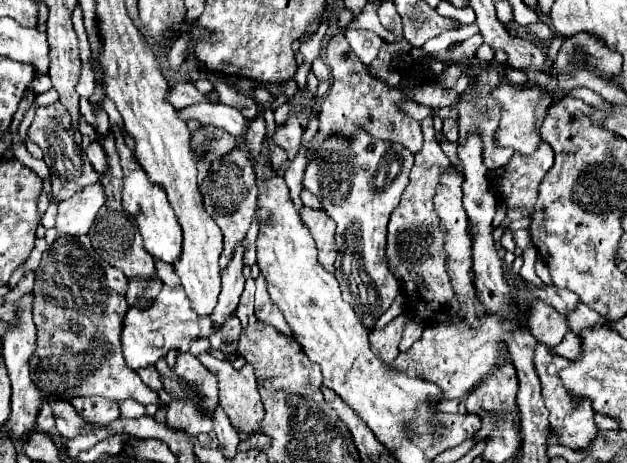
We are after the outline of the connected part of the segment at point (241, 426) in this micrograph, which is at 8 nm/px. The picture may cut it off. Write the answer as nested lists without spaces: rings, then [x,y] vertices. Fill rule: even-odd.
[[[204,354],[200,356],[200,362],[204,362],[204,366],[208,366],[216,378],[218,378],[218,386],[220,386],[220,406],[224,408],[224,412],[228,414],[228,418],[232,420],[232,426],[244,434],[256,434],[260,432],[260,422],[264,420],[264,404],[262,404],[262,398],[260,398],[260,392],[258,392],[258,378],[252,370],[250,364],[244,364],[244,368],[236,370],[232,366],[232,362],[224,362],[224,360],[218,360],[214,358],[212,354]]]

